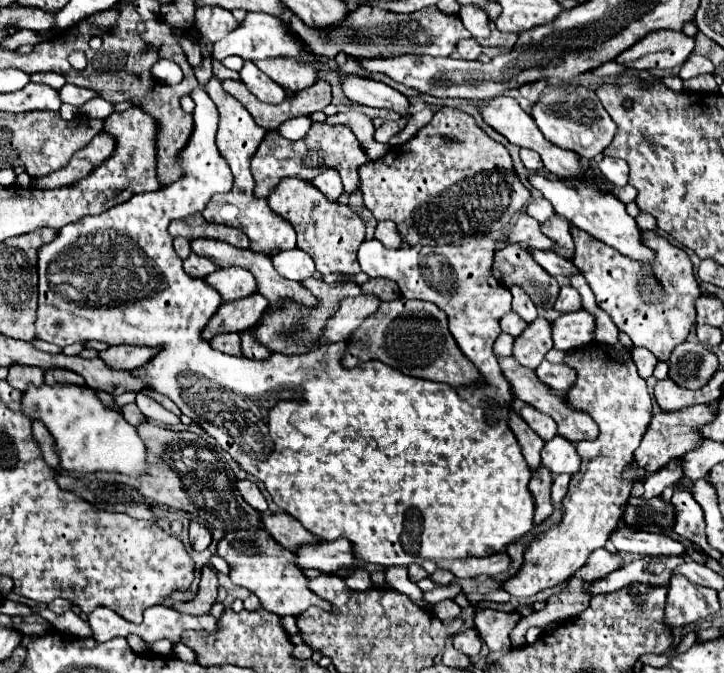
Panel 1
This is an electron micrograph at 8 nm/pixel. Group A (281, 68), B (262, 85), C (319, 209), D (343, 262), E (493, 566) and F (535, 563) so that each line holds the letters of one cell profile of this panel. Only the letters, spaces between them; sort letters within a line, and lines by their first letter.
A
B
C D
E
F

